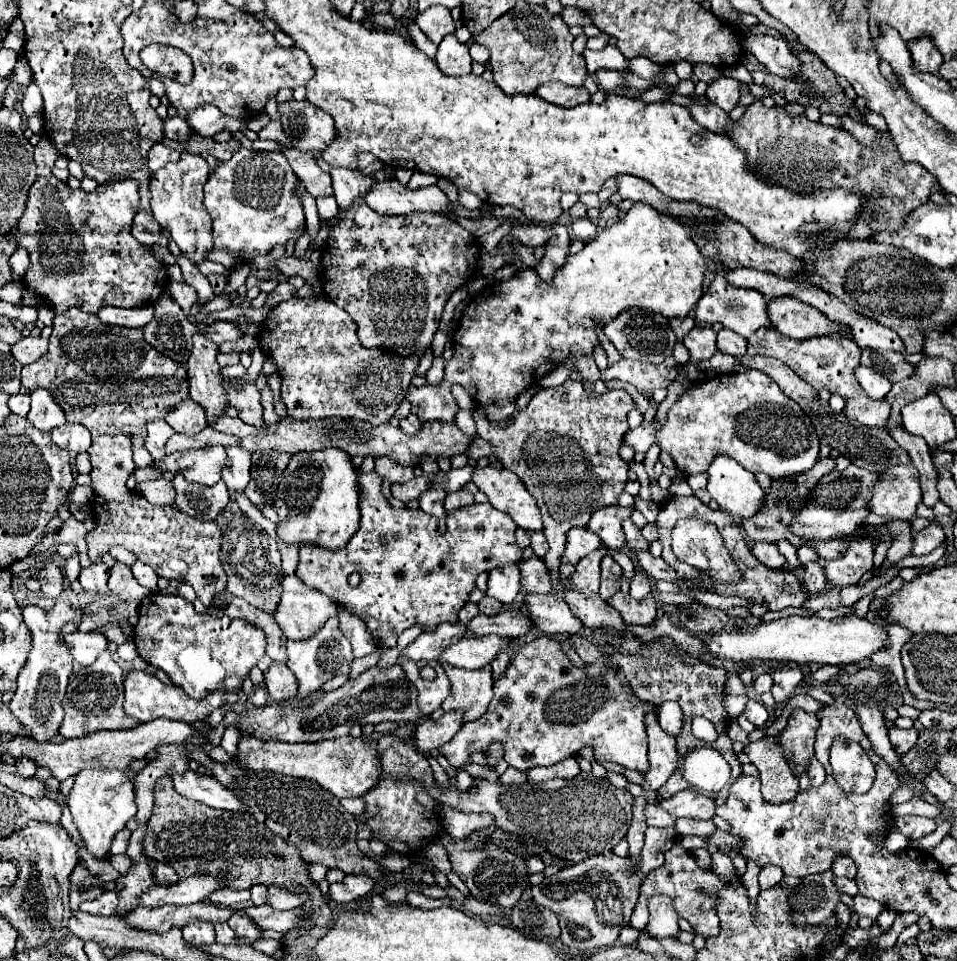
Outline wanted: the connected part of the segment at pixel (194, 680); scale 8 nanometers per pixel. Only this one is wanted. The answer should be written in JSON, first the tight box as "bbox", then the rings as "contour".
{"bbox":[134,593,266,699],"contour":[[[152,593],[140,603],[134,643],[146,663],[162,669],[192,699],[204,699],[216,689],[236,691],[266,649],[266,637],[254,625],[226,615],[220,619],[208,613],[200,615],[184,597],[164,593]]]}

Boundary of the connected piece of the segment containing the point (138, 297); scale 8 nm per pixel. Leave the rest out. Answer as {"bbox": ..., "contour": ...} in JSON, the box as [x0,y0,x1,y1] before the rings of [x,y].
{"bbox":[6,175,168,313],"contour":[[[54,175],[38,177],[28,191],[22,219],[6,235],[30,255],[30,267],[24,275],[26,289],[32,291],[54,313],[66,313],[70,307],[78,307],[84,313],[96,313],[104,305],[140,309],[146,303],[154,303],[168,287],[168,269],[148,247],[140,245],[130,235],[130,225],[138,203],[140,195],[136,181],[116,181],[100,185],[94,193],[86,193],[82,189],[70,189],[68,183],[56,179]]]}

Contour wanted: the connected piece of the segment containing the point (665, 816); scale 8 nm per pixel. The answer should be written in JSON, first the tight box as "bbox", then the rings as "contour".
{"bbox":[646,803,676,827],"contour":[[[652,803],[648,805],[646,809],[646,819],[648,819],[648,825],[656,825],[656,827],[672,827],[676,823],[676,817],[670,815],[668,811],[664,811],[660,807],[660,803]]]}

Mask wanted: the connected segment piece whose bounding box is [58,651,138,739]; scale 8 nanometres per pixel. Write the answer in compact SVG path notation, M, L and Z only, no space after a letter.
M104 651L98 661L90 667L82 667L68 683L66 695L64 695L64 721L58 729L58 733L64 739L84 737L94 731L118 731L118 729L132 729L138 725L138 721L132 721L122 709L122 687L124 687L124 673L118 667L118 663L112 659L108 651Z

